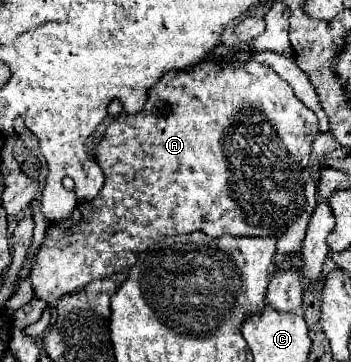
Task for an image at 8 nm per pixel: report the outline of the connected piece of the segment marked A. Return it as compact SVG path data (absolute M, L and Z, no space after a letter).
M213 59L213 61L199 63L193 71L187 71L187 73L177 73L177 71L165 73L161 77L161 81L157 85L153 85L153 89L149 89L149 99L147 99L145 107L141 109L141 113L119 115L107 127L103 139L97 143L97 147L95 147L97 163L105 173L105 185L99 191L99 195L91 201L79 203L67 219L51 223L47 227L43 245L41 245L39 255L37 255L37 263L31 271L31 283L33 283L35 297L39 297L47 303L55 303L63 295L71 293L73 289L81 289L95 279L105 279L105 277L111 277L115 273L129 271L135 265L135 257L139 255L139 251L145 251L151 243L155 243L163 235L175 235L175 233L203 231L209 237L223 237L223 235L273 237L277 241L277 253L275 253L275 259L273 259L275 265L281 265L281 261L287 261L287 259L301 263L301 247L303 247L303 239L305 239L307 221L309 221L309 217L311 217L311 213L317 205L317 189L315 189L315 181L309 173L311 143L313 143L317 133L319 133L317 115L311 109L307 109L293 95L293 89L289 87L289 83L283 81L267 63L257 63L257 61L251 59L245 65L233 65L233 63L225 63L221 59Z

